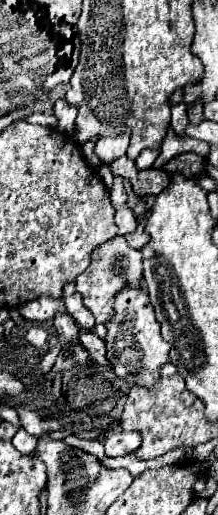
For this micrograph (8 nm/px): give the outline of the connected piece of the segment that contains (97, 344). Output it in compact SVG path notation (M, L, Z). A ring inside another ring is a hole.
M81 332L81 344L85 346L85 350L89 352L89 358L93 362L97 362L99 366L107 366L107 358L105 358L105 342L95 334L87 334L87 332Z

